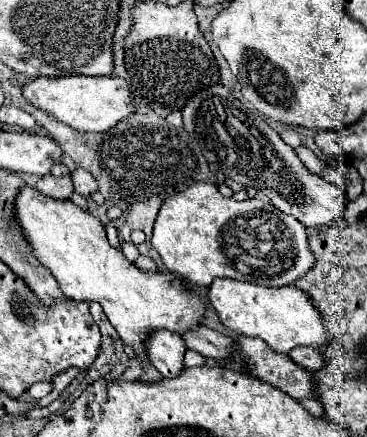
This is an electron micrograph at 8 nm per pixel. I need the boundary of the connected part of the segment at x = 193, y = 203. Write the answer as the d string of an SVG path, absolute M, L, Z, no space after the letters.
M196 183L182 193L168 197L156 217L152 245L160 253L164 267L184 277L194 287L210 287L216 277L248 281L264 287L282 287L304 277L316 261L308 247L306 227L300 221L276 211L272 203L256 197L244 201L222 197L214 183Z

